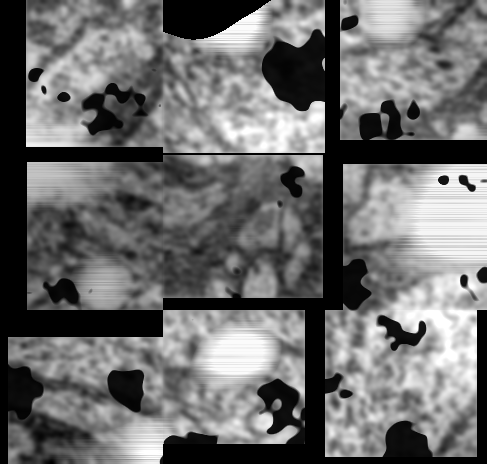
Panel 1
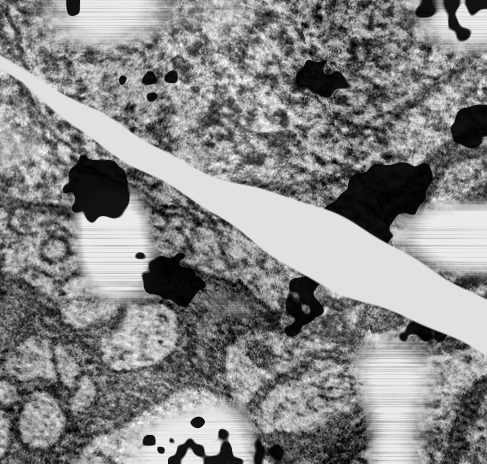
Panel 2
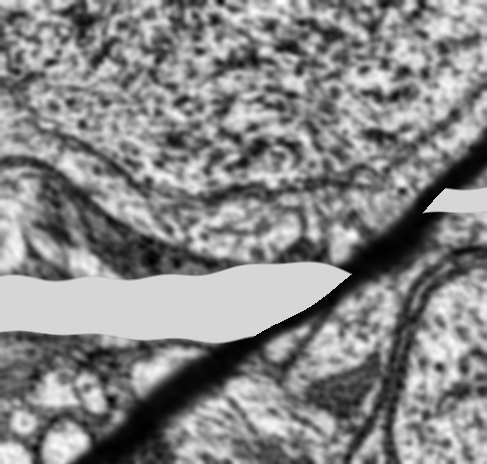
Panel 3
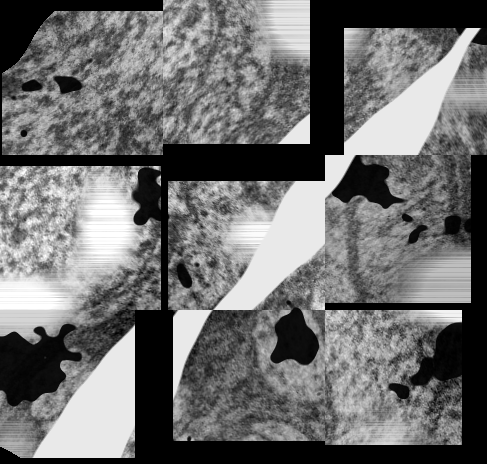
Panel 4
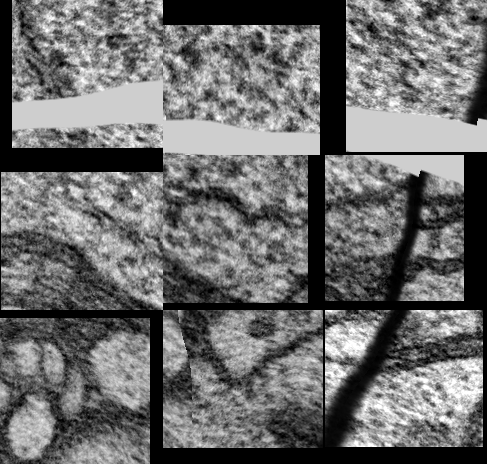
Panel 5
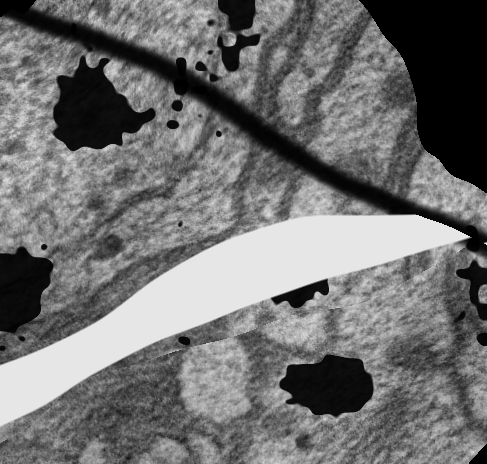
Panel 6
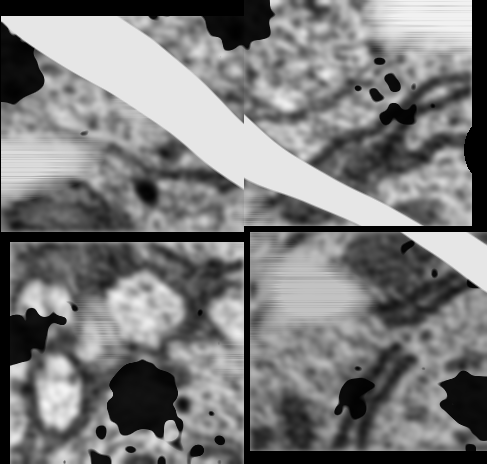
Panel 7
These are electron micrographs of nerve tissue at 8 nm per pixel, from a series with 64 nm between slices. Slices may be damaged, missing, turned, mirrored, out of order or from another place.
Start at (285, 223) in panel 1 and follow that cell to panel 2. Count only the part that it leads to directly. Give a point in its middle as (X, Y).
(69, 370)

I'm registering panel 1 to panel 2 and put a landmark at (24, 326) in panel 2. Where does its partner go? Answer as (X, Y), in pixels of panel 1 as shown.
(260, 190)

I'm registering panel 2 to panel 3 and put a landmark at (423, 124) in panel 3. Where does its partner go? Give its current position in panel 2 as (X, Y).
(433, 72)

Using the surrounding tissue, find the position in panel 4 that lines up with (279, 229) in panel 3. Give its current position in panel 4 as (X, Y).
(223, 223)

